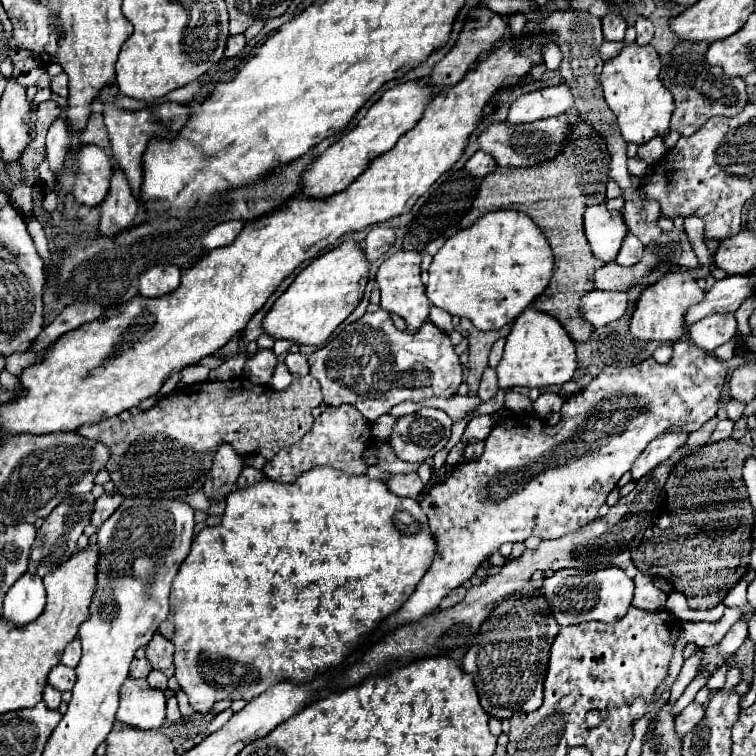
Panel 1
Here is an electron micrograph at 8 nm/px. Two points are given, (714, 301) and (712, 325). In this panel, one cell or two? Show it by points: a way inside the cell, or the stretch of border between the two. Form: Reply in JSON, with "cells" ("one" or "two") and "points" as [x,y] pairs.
{"cells":"two","points":[[688,327],[695,324],[695,322],[698,322],[699,320],[706,318],[707,316],[735,313]]}

